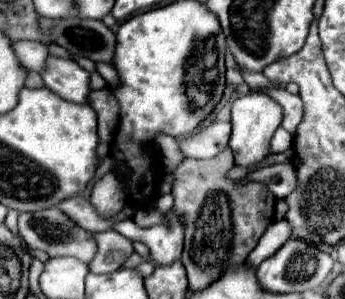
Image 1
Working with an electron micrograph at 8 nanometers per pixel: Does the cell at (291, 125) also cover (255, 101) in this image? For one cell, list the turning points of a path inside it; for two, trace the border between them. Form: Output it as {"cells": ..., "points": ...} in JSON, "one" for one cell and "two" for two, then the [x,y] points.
{"cells":"two","points":[[262,90],[263,92],[266,92],[271,98],[273,98],[273,100],[276,100],[283,107],[284,116],[282,117],[281,122],[282,127]]}

